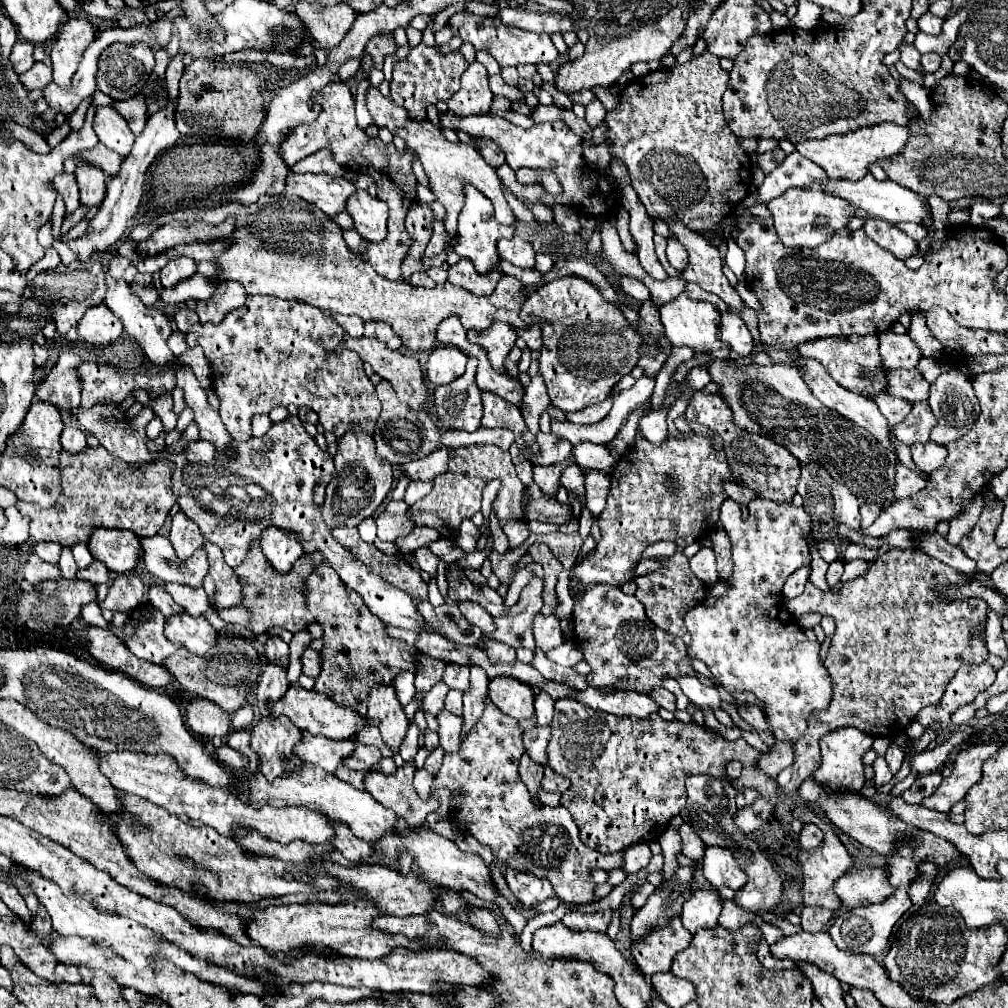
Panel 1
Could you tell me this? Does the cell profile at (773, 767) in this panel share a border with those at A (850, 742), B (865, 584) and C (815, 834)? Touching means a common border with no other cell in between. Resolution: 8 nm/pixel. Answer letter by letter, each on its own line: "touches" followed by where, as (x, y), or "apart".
A: apart
B: touches (791, 764)
C: apart

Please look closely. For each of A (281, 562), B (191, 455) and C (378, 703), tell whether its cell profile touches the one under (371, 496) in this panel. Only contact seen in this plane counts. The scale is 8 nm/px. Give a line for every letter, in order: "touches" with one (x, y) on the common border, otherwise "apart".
A: apart
B: touches (325, 496)
C: apart

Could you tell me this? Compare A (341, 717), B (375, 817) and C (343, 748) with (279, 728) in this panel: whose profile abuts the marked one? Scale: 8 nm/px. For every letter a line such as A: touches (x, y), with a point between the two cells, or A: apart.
A: touches (290, 720)
B: touches (279, 776)
C: touches (294, 747)

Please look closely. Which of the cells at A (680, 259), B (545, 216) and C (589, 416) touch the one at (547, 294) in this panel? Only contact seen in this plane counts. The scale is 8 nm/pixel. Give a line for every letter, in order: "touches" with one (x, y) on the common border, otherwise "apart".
A: apart
B: apart
C: touches (586, 406)

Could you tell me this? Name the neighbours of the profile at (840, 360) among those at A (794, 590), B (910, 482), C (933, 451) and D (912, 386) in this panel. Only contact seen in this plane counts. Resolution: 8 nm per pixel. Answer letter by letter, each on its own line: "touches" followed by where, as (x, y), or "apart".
A: apart
B: apart
C: apart
D: touches (885, 380)

